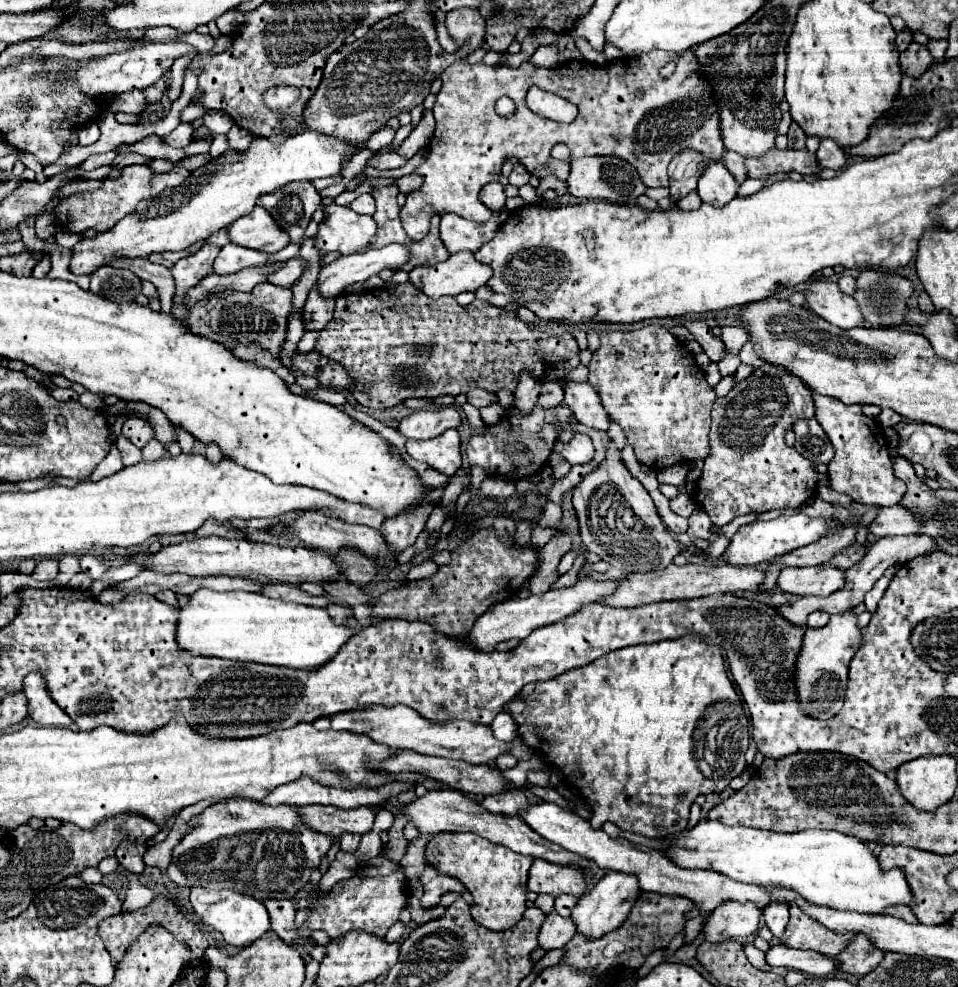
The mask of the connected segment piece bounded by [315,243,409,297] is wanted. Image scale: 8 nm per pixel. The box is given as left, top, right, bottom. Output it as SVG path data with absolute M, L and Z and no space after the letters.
M397 243L383 249L369 249L367 253L341 255L339 259L321 267L315 289L323 297L337 297L347 285L365 283L381 269L399 269L403 263L407 263L407 259L409 251Z

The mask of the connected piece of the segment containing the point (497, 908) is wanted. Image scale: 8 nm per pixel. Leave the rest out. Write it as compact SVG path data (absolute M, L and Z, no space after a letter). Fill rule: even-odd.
M437 833L427 843L427 857L431 865L465 885L473 895L471 917L491 931L507 931L527 909L527 873L533 863L531 857L519 855L503 845L495 845L473 833Z

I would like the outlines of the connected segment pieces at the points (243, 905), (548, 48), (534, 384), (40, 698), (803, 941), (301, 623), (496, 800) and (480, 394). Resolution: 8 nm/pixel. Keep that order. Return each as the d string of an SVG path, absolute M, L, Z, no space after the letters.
M197 887L197 889L191 889L191 905L193 905L193 911L201 915L203 923L223 933L225 941L233 947L247 947L269 931L269 915L265 905L243 893L235 893L229 889L211 891L211 889Z
M545 45L541 49L535 51L535 55L531 57L531 63L535 67L555 67L557 65L557 57L559 57L559 51L555 45Z
M523 375L517 379L517 391L515 391L515 407L521 409L521 413L531 413L531 409L537 405L539 397L539 381L531 379L531 375Z
M29 673L25 677L25 695L29 705L29 717L35 723L61 723L61 727L71 727L71 717L49 697L43 675Z
M791 905L791 919L779 941L793 949L811 949L823 953L825 957L837 957L851 937L851 933L839 935L825 929L823 925L807 917L801 909L797 909L797 905Z
M199 589L189 597L187 605L179 605L179 621L175 629L175 639L181 649L189 651L191 655L201 657L221 657L221 659L237 659L237 661L253 661L265 665L279 665L291 669L317 669L325 665L357 629L347 629L335 625L325 609L285 603L279 599L271 599L259 593L247 591L211 591Z
M507 789L507 793L495 793L491 797L485 797L481 805L491 813L519 817L519 811L525 809L529 801L521 789Z
M473 389L473 391L467 393L467 403L475 405L475 407L487 407L495 401L497 401L497 395L489 393L489 391L483 391L483 389Z

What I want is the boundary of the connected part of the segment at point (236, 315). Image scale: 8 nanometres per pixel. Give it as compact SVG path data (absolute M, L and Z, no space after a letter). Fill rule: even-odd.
M271 283L257 285L251 295L257 295L253 299L247 299L247 293L221 293L215 297L207 297L199 303L195 303L189 311L189 329L195 335L209 337L227 349L235 349L239 345L259 345L263 349L269 349L273 357L279 357L279 349L285 341L287 333L287 315L291 313L291 291L283 287L275 287Z

